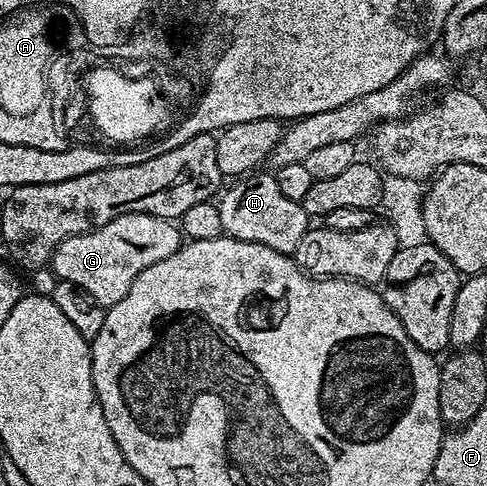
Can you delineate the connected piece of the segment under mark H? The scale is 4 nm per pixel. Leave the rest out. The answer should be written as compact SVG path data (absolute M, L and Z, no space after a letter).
M261 172L244 175L222 190L217 204L221 211L223 232L245 243L261 243L265 247L273 247L273 251L294 254L297 243L301 243L301 235L305 235L309 228L307 212L300 202L288 199L278 189L274 175Z

